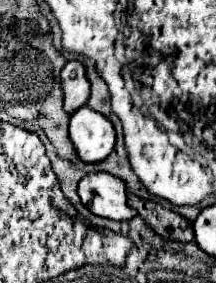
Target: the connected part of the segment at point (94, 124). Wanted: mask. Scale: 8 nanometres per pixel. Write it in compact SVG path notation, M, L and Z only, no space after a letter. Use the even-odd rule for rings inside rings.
M89 106L79 108L71 116L69 136L83 162L101 162L115 146L115 128L111 120Z

